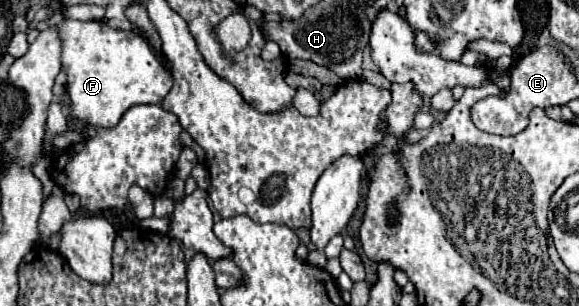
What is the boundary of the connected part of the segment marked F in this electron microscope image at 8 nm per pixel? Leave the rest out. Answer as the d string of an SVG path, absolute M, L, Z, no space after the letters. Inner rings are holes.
M66 18L56 26L62 40L62 72L68 78L66 92L70 96L72 116L100 126L112 128L122 114L136 104L162 104L172 88L172 76L154 56L148 42L136 32L120 32L102 20L80 22Z

